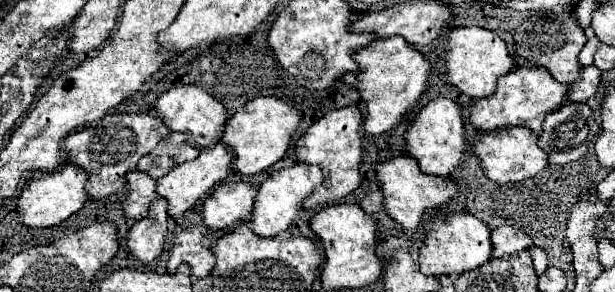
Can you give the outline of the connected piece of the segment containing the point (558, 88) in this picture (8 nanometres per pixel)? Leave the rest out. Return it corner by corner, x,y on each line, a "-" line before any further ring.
519,67
499,79
495,95
477,99
473,103
469,119
481,131
529,127
535,135
541,135
545,115
549,115
565,105
569,89
571,89
569,85
557,83
557,79
553,79
549,69
545,69
545,67

